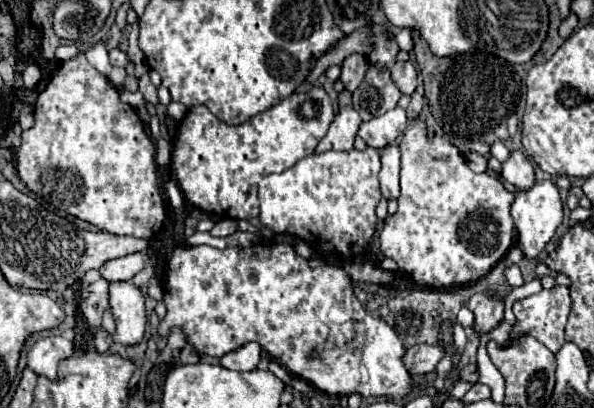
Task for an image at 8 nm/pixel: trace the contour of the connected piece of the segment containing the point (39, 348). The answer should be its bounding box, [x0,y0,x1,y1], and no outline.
[28,335,74,381]

